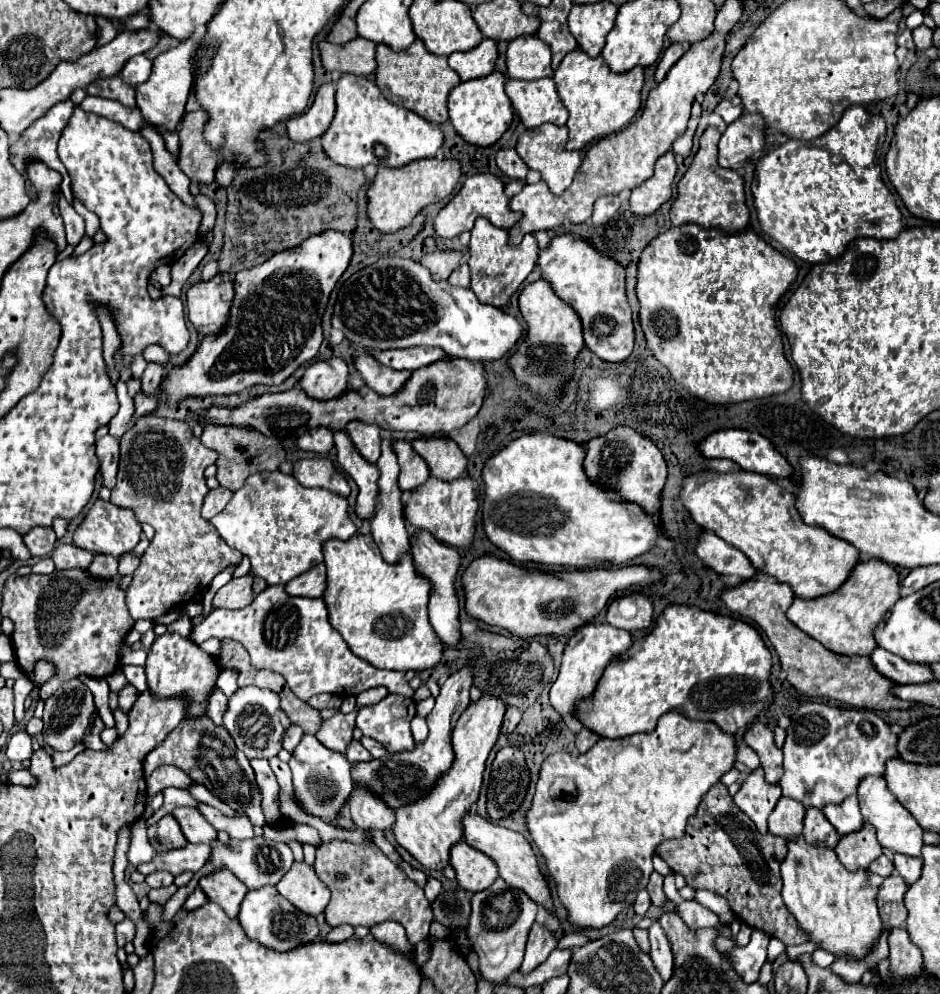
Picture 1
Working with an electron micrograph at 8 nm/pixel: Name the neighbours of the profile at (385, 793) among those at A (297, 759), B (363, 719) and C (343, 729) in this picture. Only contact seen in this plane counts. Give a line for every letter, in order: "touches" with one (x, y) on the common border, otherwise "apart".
A: touches (351, 776)
B: touches (401, 751)
C: apart

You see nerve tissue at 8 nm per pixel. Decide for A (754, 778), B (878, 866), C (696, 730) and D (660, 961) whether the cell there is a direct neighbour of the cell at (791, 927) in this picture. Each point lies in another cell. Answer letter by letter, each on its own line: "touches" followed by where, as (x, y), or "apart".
A: touches (748, 816)
B: apart
C: touches (687, 819)
D: apart

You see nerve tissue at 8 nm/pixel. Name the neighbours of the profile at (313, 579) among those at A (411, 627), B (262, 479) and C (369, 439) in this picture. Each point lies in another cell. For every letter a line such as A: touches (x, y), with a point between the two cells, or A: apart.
A: touches (326, 578)
B: touches (304, 572)
C: apart

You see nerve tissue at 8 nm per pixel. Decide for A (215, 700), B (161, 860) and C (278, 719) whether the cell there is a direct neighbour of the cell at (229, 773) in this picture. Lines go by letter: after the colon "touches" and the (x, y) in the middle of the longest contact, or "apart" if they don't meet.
A: touches (213, 721)
B: apart
C: touches (235, 743)

